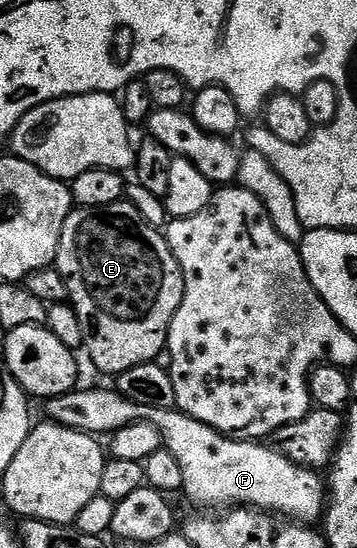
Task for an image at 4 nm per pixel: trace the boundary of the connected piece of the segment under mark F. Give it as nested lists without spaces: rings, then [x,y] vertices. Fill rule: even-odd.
[[[113,388],[82,389],[51,397],[45,402],[51,422],[91,435],[112,435],[117,429],[137,421],[152,423],[160,431],[164,448],[176,455],[184,483],[182,493],[202,511],[226,511],[231,507],[261,509],[281,515],[295,523],[318,523],[323,520],[328,485],[313,469],[292,463],[266,443],[233,441],[212,427],[173,409],[140,407],[124,399]]]

